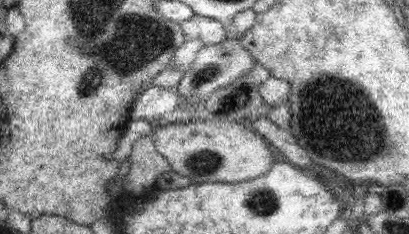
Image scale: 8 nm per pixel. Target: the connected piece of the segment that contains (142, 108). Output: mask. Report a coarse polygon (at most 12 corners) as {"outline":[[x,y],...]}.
{"outline":[[151,86],[135,101],[133,119],[178,107],[177,86]]}

